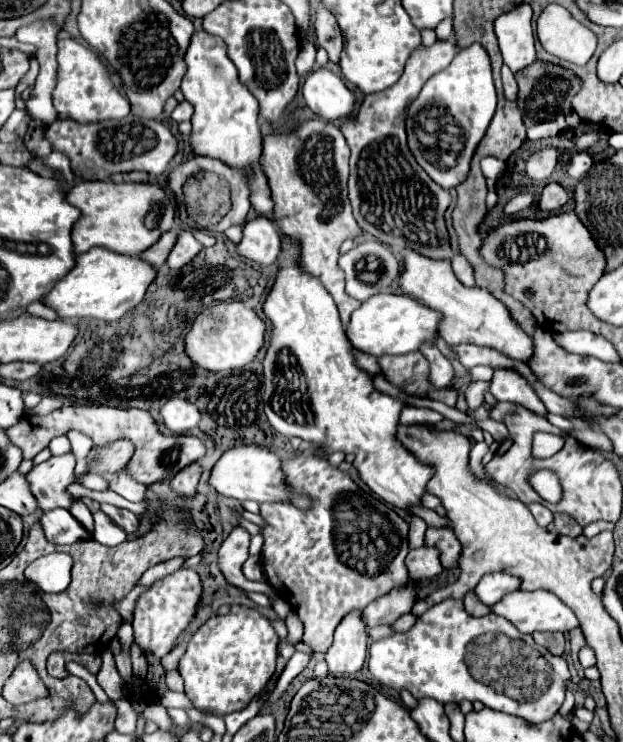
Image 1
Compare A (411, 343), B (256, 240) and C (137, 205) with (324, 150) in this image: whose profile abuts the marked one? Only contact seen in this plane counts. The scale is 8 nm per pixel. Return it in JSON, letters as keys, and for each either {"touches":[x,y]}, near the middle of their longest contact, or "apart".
{"A":{"touches":[351,314]},"B":{"touches":[276,225]},"C":"apart"}

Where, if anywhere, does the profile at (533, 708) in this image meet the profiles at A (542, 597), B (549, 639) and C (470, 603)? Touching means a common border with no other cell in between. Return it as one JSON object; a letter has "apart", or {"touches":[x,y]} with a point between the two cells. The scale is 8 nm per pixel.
{"A":{"touches":[501,617]},"B":{"touches":[545,647]},"C":{"touches":[473,615]}}

